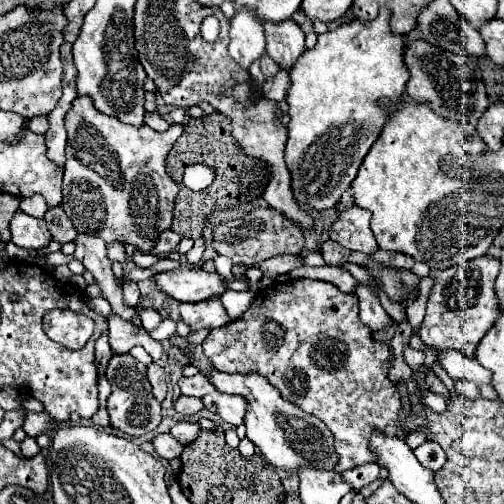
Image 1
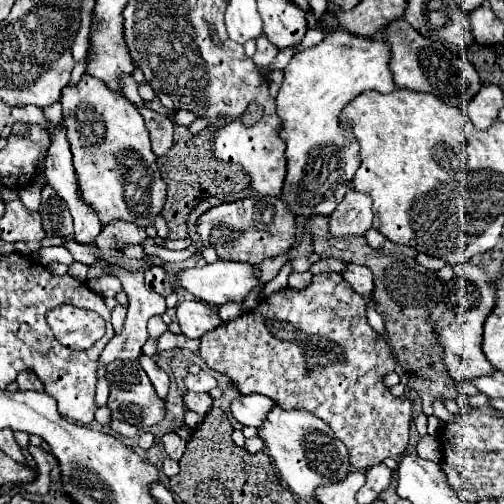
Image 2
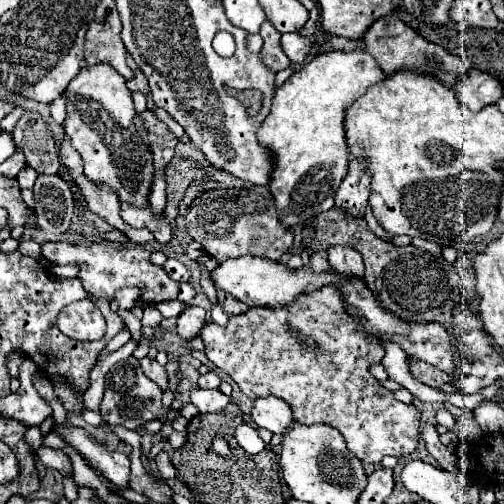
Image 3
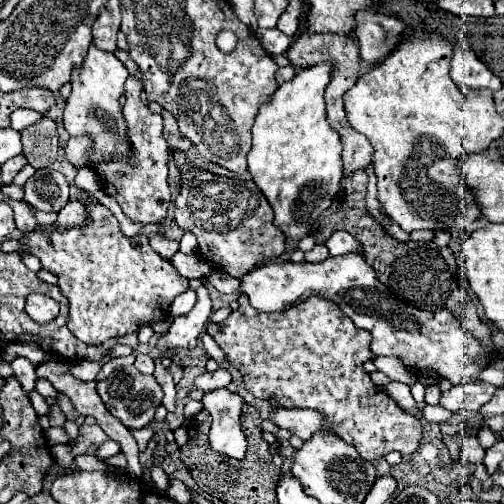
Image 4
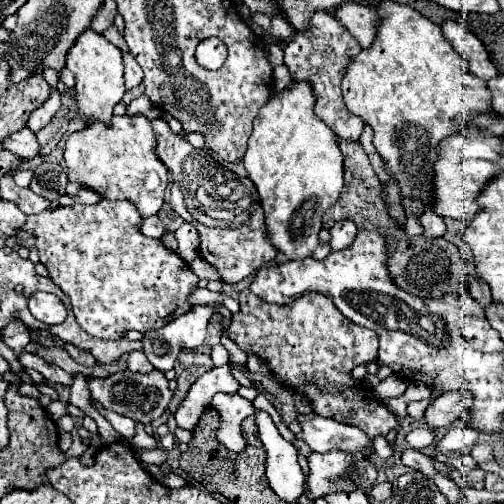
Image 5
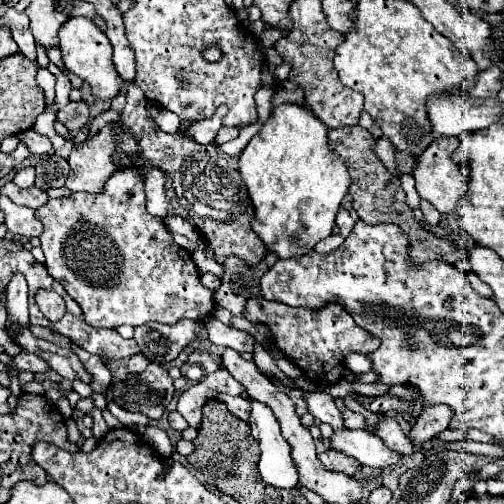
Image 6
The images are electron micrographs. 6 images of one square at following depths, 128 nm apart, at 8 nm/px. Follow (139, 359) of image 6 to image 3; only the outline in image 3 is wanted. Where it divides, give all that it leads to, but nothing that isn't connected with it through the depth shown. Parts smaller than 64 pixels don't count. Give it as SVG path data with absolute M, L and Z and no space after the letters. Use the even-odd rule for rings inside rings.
M148 356L140 360L140 366L142 366L144 374L160 386L160 390L162 390L162 392L166 392L166 390L168 390L168 376L166 376L164 366L160 366L156 360L152 360L152 358L148 358Z

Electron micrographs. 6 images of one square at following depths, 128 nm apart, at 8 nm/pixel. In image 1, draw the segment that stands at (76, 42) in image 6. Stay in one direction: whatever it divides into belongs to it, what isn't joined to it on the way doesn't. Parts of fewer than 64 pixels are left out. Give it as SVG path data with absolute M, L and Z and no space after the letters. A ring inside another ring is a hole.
M86 96L76 98L68 116L68 144L66 144L66 170L62 182L62 210L72 220L74 228L82 234L98 236L106 244L122 242L136 246L142 254L150 254L158 242L160 232L168 230L174 220L174 202L180 186L166 172L166 156L172 144L182 134L182 124L172 124L166 132L154 132L150 126L132 128L120 124L112 116L104 116L92 108L92 100Z

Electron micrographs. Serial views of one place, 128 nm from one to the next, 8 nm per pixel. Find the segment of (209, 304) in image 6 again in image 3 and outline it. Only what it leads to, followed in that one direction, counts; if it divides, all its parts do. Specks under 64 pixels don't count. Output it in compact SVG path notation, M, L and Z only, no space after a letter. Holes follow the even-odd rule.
M58 242L58 244L42 244L42 256L52 262L52 264L78 264L80 274L78 278L82 280L84 288L98 296L98 298L108 298L112 300L112 294L122 288L122 286L144 286L140 292L142 302L158 304L164 300L174 300L178 296L178 282L174 282L160 266L152 266L148 262L150 252L146 252L142 246L114 246L114 244L94 244L94 242L84 242L84 244L68 244L68 242ZM82 300L68 305L58 314L58 328L72 340L92 342L104 336L106 320L90 300Z

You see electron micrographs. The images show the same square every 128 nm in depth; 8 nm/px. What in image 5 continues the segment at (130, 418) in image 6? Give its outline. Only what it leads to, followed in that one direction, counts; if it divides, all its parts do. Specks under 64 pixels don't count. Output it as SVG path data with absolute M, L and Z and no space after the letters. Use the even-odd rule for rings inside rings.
M140 424L136 426L136 436L132 438L132 446L134 446L134 448L146 448L146 450L156 450L156 448L160 448L158 442L156 442L156 438L148 436L148 434L144 432L144 428L140 428Z

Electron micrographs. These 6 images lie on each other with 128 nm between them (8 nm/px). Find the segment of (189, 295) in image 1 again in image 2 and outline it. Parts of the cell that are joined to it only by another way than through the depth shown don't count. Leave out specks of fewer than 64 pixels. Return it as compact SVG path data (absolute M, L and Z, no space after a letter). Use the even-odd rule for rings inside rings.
M216 260L214 264L206 264L204 268L192 266L192 268L178 270L176 278L178 278L180 288L190 292L194 296L194 300L204 300L206 304L220 306L224 302L242 302L248 296L248 292L260 284L260 280L258 280L258 276L254 276L254 272L256 272L256 268L250 264L244 264L244 262Z

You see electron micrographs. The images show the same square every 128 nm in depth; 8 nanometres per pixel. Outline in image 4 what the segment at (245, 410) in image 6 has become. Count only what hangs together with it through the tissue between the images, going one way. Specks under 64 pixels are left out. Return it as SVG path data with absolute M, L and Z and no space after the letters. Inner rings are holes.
M226 388L210 390L202 396L204 410L214 418L210 428L210 446L230 458L242 458L246 454L246 440L240 428L242 398Z

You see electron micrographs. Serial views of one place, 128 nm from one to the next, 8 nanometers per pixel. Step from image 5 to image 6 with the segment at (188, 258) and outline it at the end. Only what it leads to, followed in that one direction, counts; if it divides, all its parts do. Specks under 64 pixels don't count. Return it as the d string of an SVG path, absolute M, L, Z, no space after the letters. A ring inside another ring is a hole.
M170 216L166 218L166 224L171 232L183 234L191 245L197 246L199 231L190 221L180 216Z

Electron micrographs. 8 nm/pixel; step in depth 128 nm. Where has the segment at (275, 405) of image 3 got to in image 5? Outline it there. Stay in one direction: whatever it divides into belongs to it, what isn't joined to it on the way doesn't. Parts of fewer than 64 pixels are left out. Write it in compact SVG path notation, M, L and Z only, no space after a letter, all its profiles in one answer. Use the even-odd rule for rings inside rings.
M296 412L296 422L300 424L302 440L312 452L328 452L330 448L342 448L346 452L362 452L370 456L370 440L356 426L336 422L332 418Z

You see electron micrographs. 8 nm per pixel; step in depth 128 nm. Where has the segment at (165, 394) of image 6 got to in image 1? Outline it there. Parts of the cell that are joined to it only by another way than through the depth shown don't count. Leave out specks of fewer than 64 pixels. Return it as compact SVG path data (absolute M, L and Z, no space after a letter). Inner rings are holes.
M130 354L112 356L106 376L110 378L110 384L112 384L112 394L108 396L108 404L106 404L112 428L136 438L156 430L156 426L160 424L162 408L160 408L160 402L156 402L152 396L152 386L148 384L148 378L146 378L146 366L134 360Z

